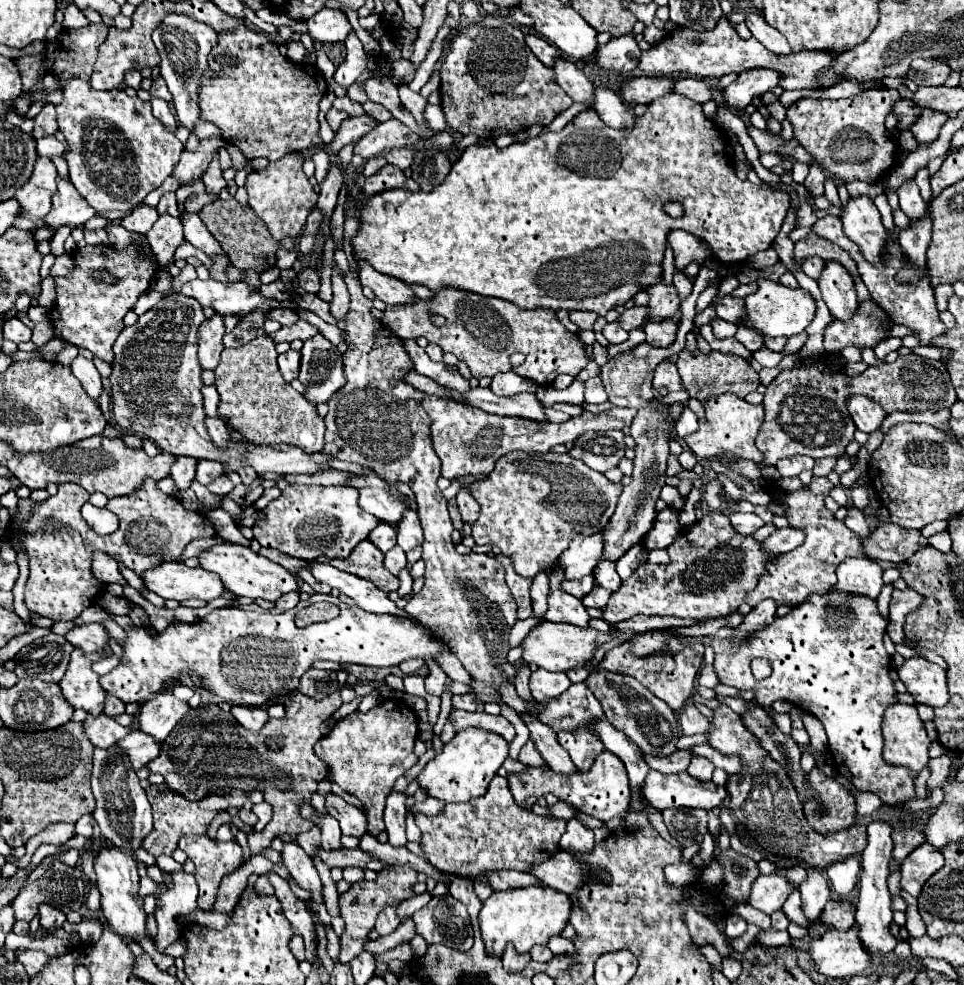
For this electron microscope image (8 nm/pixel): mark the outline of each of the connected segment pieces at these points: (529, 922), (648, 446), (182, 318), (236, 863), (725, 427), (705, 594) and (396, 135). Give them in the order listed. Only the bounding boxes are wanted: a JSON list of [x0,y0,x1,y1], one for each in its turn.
[[480,885,570,957],[600,405,670,563],[110,295,332,475],[178,835,244,911],[684,393,764,463],[604,511,768,625],[354,119,420,159]]

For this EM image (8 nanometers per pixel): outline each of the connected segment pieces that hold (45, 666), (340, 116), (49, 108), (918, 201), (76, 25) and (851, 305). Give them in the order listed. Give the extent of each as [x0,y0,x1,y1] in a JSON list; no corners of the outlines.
[[16,635,74,683],[326,107,348,131],[34,103,58,139],[898,179,926,219],[62,3,89,29],[818,261,858,319]]

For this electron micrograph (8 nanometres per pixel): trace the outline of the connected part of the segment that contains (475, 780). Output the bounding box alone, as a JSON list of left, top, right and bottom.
[416,729,508,803]

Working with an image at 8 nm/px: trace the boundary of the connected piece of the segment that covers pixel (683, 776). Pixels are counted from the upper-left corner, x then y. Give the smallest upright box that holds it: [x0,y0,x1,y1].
[640,771,726,811]

